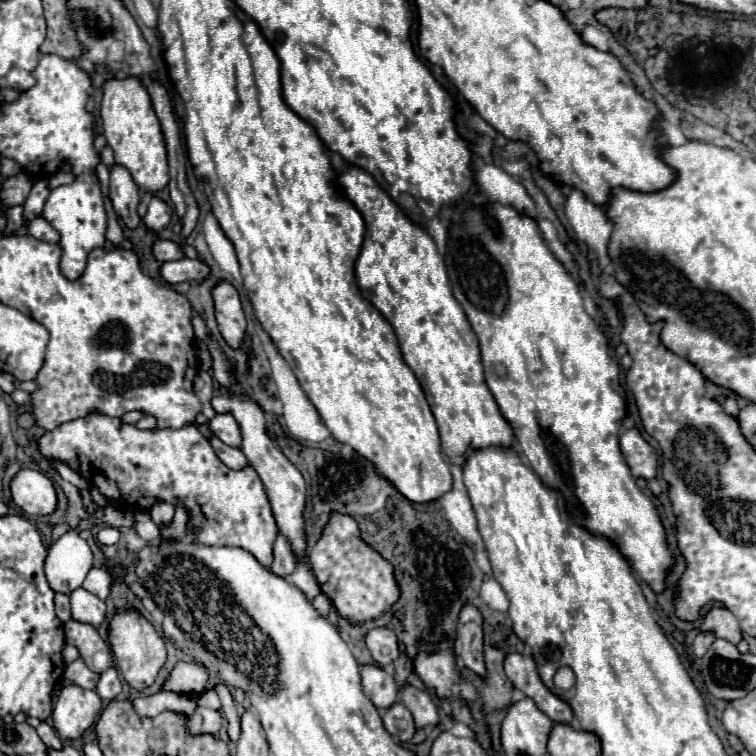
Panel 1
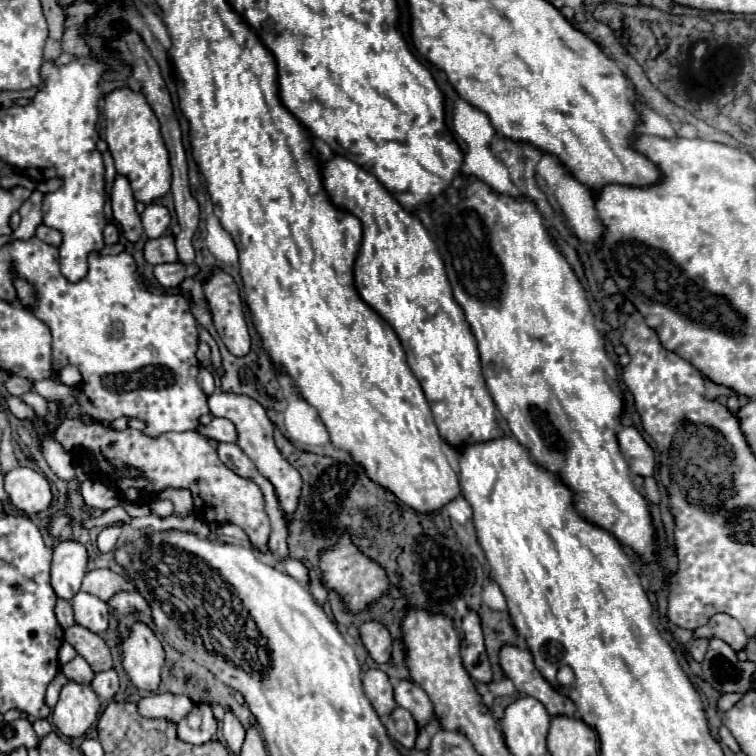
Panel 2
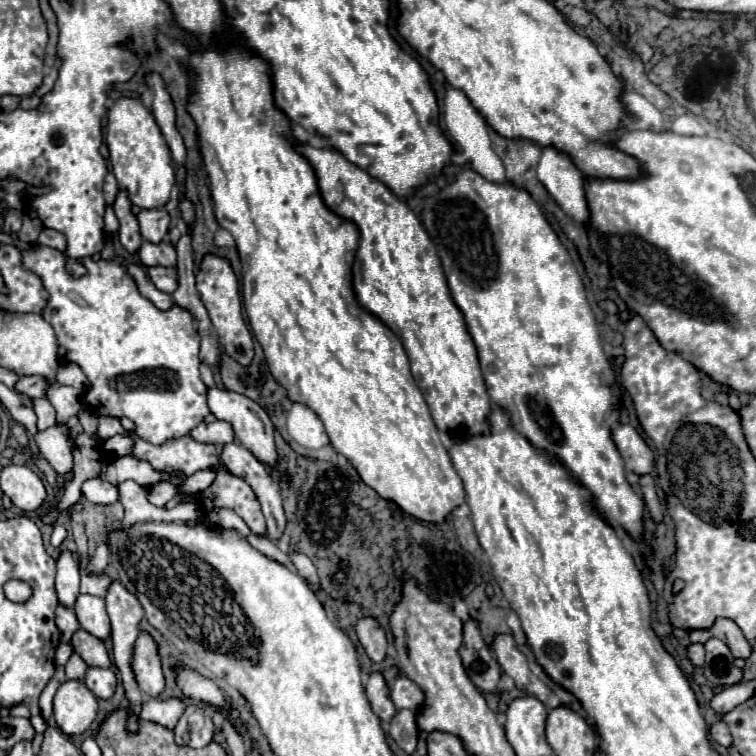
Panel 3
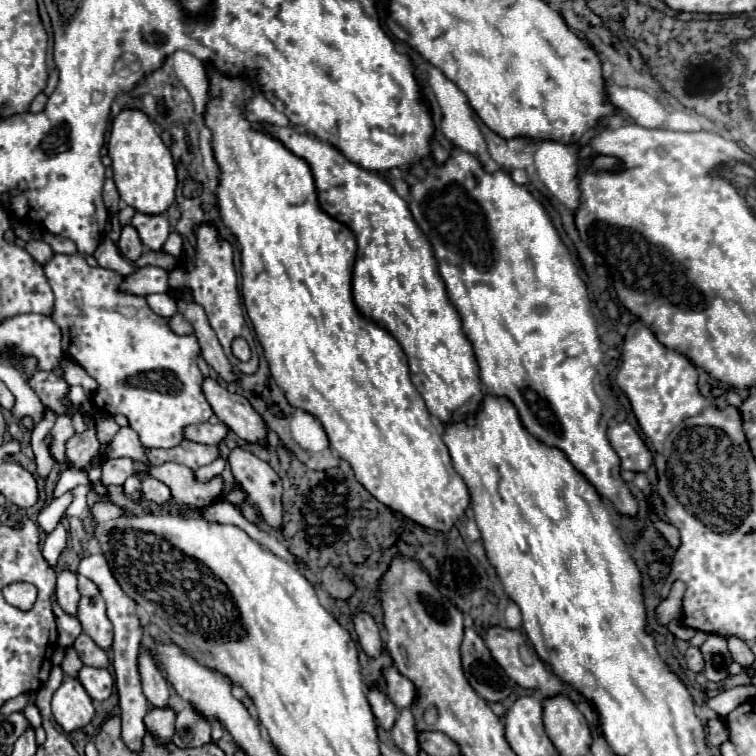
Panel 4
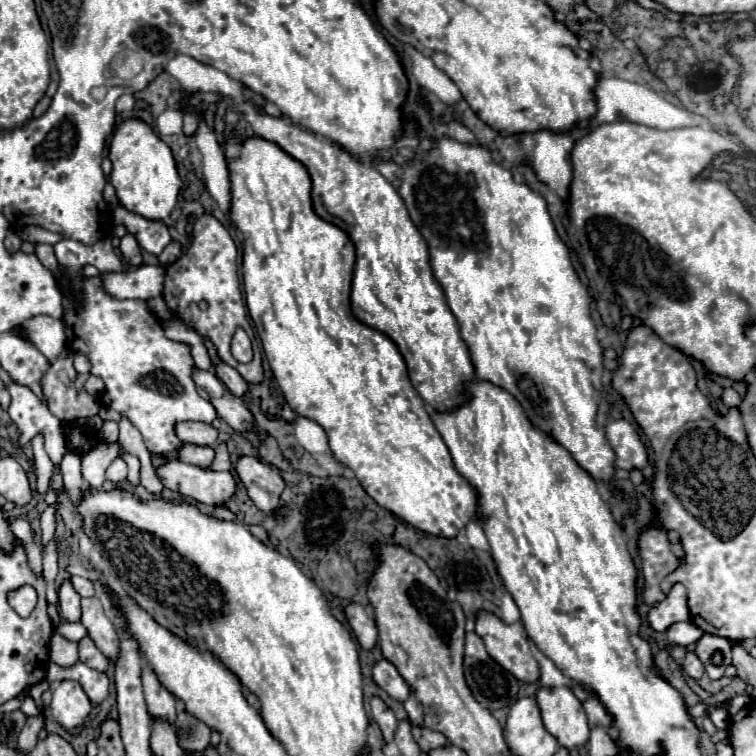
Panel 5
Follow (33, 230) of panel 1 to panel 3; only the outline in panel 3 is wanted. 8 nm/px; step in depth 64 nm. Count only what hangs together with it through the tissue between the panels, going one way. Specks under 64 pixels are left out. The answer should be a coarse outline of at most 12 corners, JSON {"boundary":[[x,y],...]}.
{"boundary":[[50,228],[38,236],[38,244],[66,250],[66,238]]}

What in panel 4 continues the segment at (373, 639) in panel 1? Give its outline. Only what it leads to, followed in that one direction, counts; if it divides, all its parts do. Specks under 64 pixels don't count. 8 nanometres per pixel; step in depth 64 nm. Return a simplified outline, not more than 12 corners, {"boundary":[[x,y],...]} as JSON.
{"boundary":[[356,612],[362,650],[368,656],[382,652],[382,636],[368,612]]}

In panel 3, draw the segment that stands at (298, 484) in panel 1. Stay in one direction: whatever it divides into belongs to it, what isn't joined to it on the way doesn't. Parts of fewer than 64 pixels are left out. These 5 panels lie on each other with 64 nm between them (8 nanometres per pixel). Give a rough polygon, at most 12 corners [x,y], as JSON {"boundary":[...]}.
{"boundary":[[208,388],[208,408],[266,466],[274,426],[250,398]]}

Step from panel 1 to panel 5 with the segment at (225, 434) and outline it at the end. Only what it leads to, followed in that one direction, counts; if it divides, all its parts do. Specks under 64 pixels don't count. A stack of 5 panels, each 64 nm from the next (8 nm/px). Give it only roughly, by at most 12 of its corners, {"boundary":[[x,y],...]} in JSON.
{"boundary":[[178,422],[184,444],[212,446],[218,430],[204,422]]}

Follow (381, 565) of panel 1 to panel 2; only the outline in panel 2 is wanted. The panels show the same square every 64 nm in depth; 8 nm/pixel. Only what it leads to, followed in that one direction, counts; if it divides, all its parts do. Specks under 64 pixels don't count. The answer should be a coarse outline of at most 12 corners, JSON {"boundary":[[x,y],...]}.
{"boundary":[[348,536],[322,552],[326,586],[354,612],[386,590]]}

